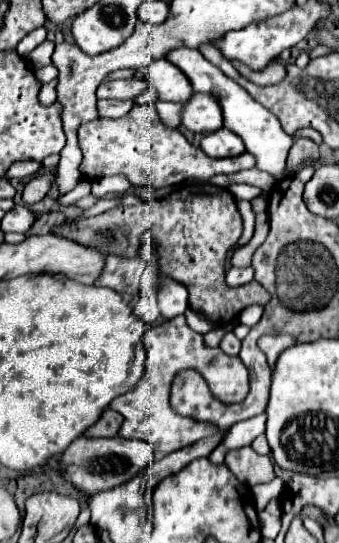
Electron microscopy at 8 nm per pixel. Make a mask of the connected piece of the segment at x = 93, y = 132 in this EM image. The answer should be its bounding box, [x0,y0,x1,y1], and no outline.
[79,105,253,189]

